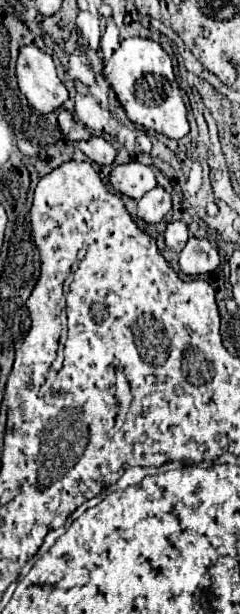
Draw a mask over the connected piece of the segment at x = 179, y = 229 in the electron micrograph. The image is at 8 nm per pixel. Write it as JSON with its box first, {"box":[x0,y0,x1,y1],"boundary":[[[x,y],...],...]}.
{"box":[165,220,187,250],"boundary":[[[183,220],[169,222],[167,230],[165,230],[165,244],[167,244],[167,248],[181,250],[185,246],[185,242],[187,242],[187,224]]]}

